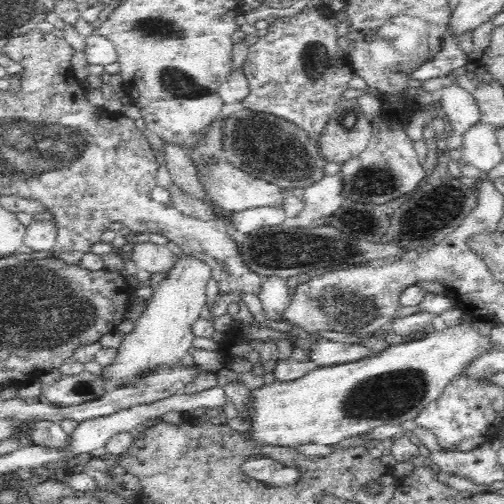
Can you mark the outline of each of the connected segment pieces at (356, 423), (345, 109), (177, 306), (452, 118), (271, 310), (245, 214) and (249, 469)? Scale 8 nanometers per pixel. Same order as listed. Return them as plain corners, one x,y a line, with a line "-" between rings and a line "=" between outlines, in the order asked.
460,323
440,331
431,329
421,339
388,345
384,351
370,358
348,364
311,367
302,378
294,382
274,381
252,390
254,402
249,409
252,414
249,418
250,435
256,441
270,445
294,448
303,444
332,446
345,438
365,434
377,426
400,425
406,420
416,418
427,404
442,394
449,380
460,376
472,358
488,349
492,349
492,345
487,336
482,336
475,326
=
342,99
317,136
317,146
326,163
340,164
356,158
371,138
371,124
357,100
=
179,256
178,265
174,266
167,277
155,285
153,297
149,300
148,307
136,321
133,330
123,336
118,347
118,358
110,366
102,368
102,377
107,380
108,387
118,386
122,381
131,381
140,373
143,373
150,367
161,364
181,364
181,358
186,356
187,350
192,348
192,341
195,336
191,333
192,323
200,316
203,307
207,303
206,285
212,279
211,270
199,260
194,260
189,256
=
453,84
444,88
442,93
441,104
454,133
463,136
481,122
476,98
464,88
=
276,275
266,277
262,281
257,295
261,300
266,320
279,320
288,308
291,295
286,282
287,279
=
259,206
231,214
231,220
236,225
236,230
246,235
265,226
280,225
286,219
283,207
274,206
=
262,455
249,456
240,465
242,472
252,480
286,488
296,484
300,479
300,471
296,467
289,467

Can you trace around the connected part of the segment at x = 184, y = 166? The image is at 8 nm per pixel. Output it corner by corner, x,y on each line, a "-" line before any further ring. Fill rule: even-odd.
165,143
163,147
166,155
166,166
173,182
179,186
184,194
203,201
207,200
207,192
200,184
195,164
188,156
188,150
178,149
173,144

